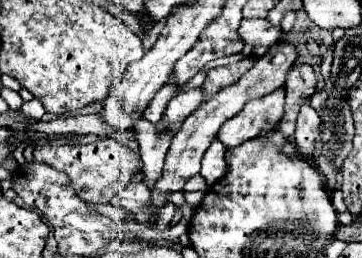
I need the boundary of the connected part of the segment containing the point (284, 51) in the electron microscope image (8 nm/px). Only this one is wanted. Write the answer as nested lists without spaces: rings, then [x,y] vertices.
[[[280,42],[280,44],[272,46],[272,48],[268,48],[268,52],[266,52],[262,58],[256,60],[254,68],[248,70],[236,84],[232,84],[232,86],[228,86],[228,88],[222,88],[212,100],[200,104],[200,106],[184,120],[182,128],[174,134],[172,144],[170,144],[170,148],[168,148],[162,174],[160,174],[160,178],[156,180],[154,192],[152,192],[152,196],[150,196],[150,206],[146,204],[142,210],[130,212],[130,210],[126,210],[126,208],[116,208],[116,206],[112,206],[112,204],[100,204],[100,206],[94,206],[94,210],[98,210],[100,214],[112,218],[118,226],[120,226],[120,224],[126,224],[128,220],[134,220],[134,222],[140,222],[140,224],[152,228],[152,226],[156,224],[156,220],[158,220],[158,210],[160,210],[164,204],[168,204],[166,194],[182,190],[184,184],[186,184],[192,176],[196,176],[196,174],[200,172],[200,160],[202,160],[204,152],[210,148],[212,140],[216,138],[216,132],[220,130],[220,126],[222,126],[226,120],[230,120],[232,116],[236,116],[248,100],[260,98],[260,96],[264,96],[264,94],[268,94],[268,92],[274,92],[276,88],[284,86],[284,82],[286,82],[286,72],[288,72],[290,66],[296,62],[296,58],[298,58],[298,50],[296,50],[290,42]]]

